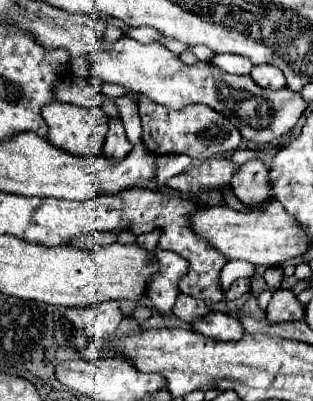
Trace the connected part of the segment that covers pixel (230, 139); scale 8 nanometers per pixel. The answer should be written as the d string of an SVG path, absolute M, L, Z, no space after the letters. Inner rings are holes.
M144 95L138 97L140 117L142 117L142 141L146 149L154 155L170 155L170 153L184 153L192 159L210 159L214 155L222 155L228 151L234 151L238 143L242 141L242 135L238 129L218 111L206 107L206 105L188 105L180 111L162 107Z

